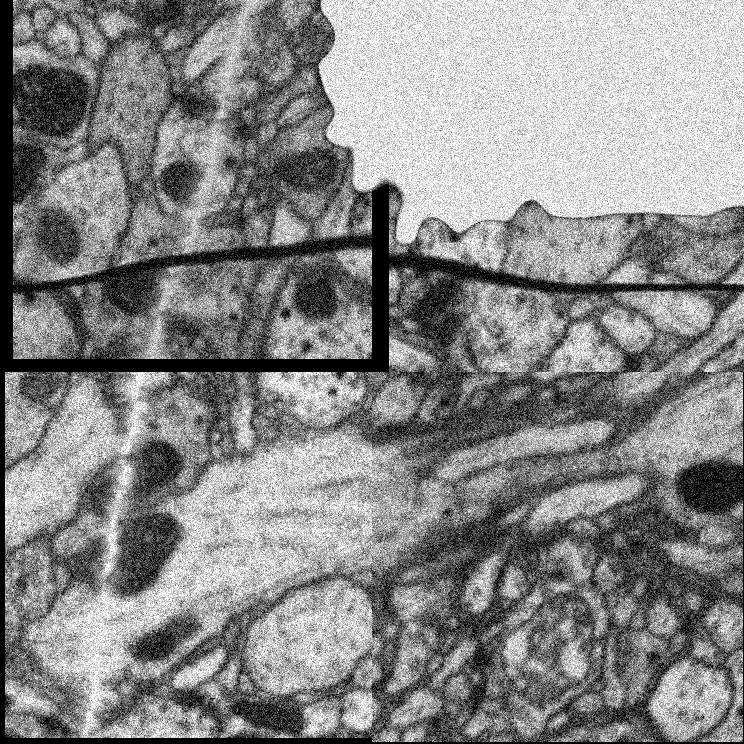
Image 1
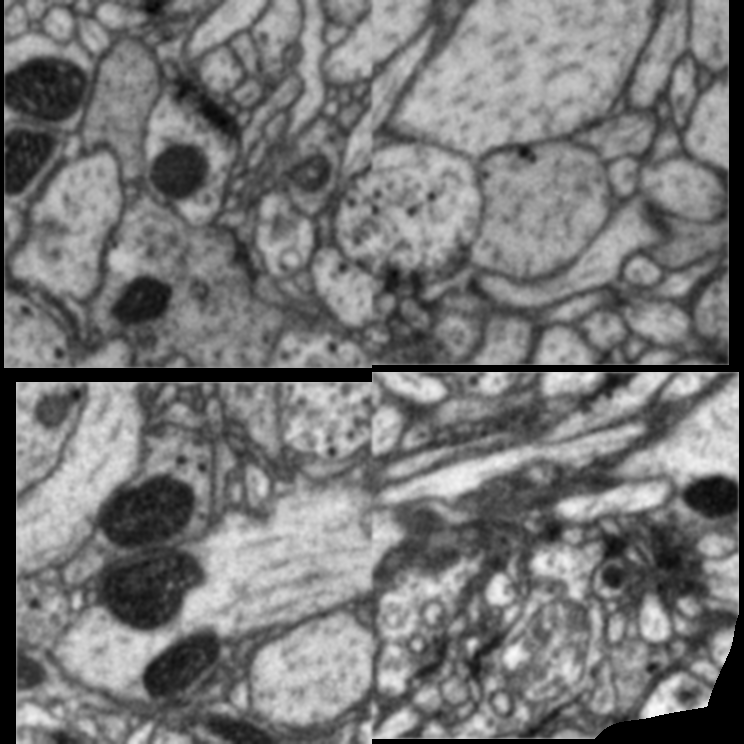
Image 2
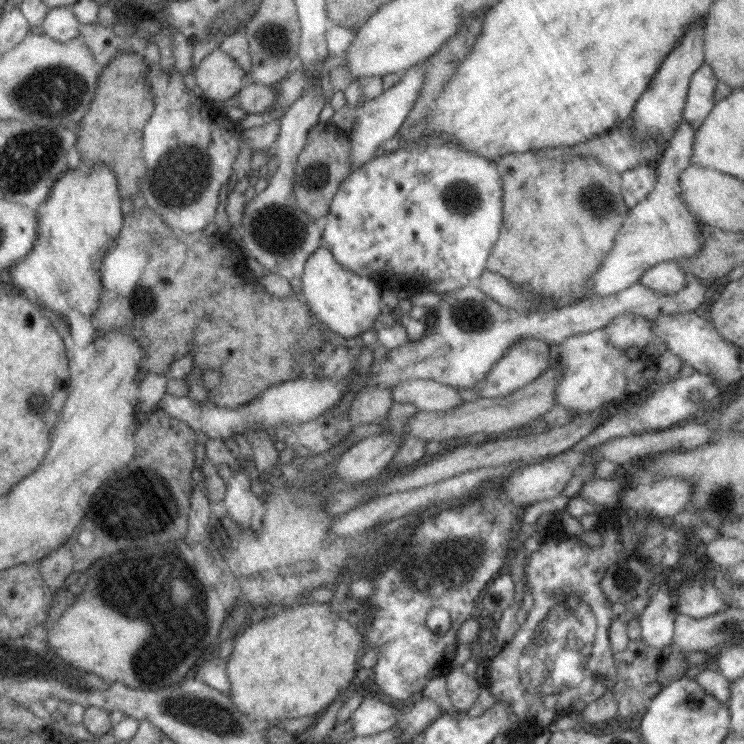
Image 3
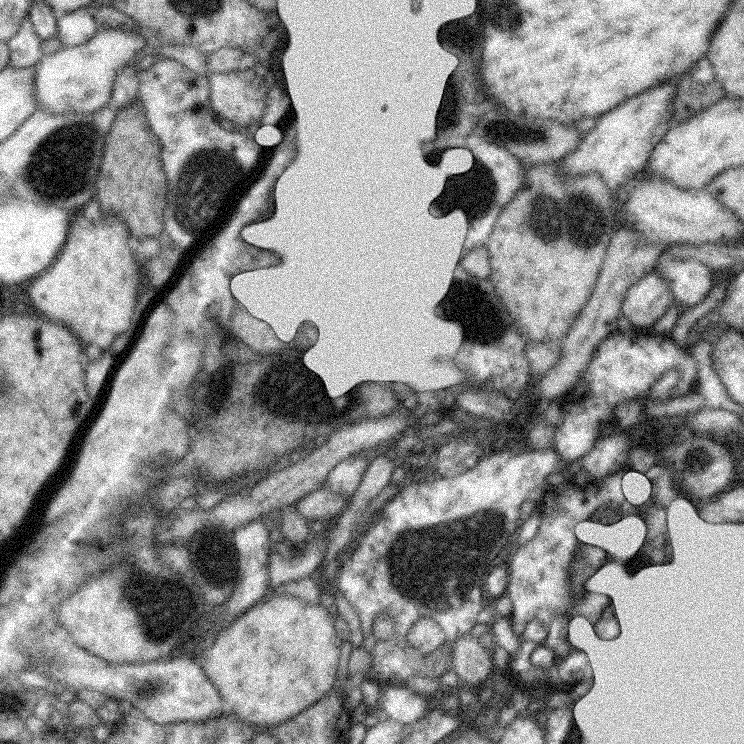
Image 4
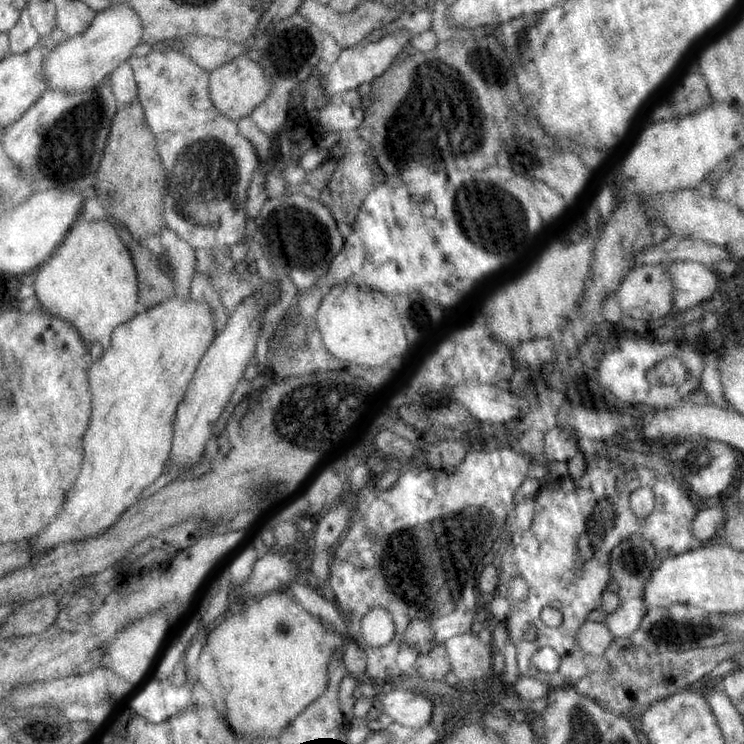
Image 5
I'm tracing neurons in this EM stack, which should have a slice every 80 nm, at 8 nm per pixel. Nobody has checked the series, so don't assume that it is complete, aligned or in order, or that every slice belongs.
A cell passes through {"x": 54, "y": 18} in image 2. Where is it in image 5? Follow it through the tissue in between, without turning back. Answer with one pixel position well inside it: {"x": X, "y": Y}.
{"x": 72, "y": 20}

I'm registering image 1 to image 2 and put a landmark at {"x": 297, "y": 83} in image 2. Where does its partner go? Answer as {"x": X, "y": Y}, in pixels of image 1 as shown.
{"x": 308, "y": 73}

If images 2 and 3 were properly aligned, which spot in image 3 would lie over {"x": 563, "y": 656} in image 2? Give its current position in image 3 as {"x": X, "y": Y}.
{"x": 569, "y": 662}

